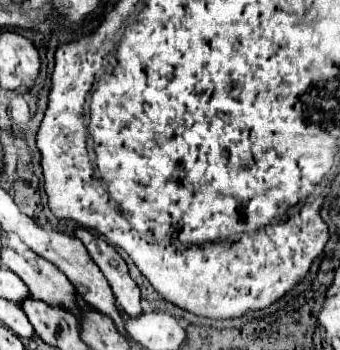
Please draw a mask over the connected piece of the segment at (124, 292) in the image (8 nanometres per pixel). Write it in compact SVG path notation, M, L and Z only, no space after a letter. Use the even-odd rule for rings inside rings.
M76 228L74 234L82 240L82 244L86 246L90 258L98 264L98 268L102 270L104 278L108 280L116 302L122 310L126 310L130 316L138 316L142 312L140 306L140 290L136 286L136 282L130 278L126 262L122 260L122 256L116 252L114 246L110 246L104 238L100 238L98 234L84 230L84 228Z

